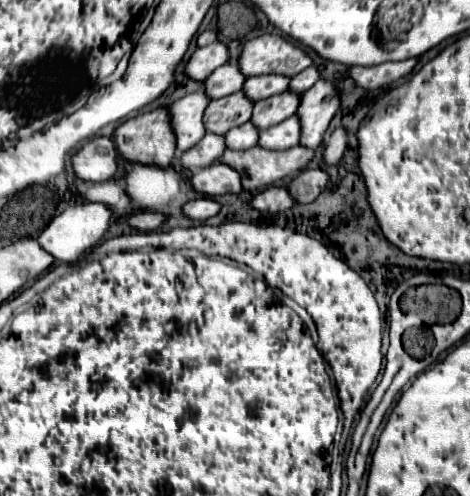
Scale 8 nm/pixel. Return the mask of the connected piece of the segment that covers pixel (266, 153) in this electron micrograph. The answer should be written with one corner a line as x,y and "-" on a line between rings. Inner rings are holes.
256,145
246,151
226,149
220,161
234,165
238,173
246,173
248,179
242,179
246,191
262,191
264,187
276,185
280,183
280,179
296,175
302,169
306,169
308,163
314,159
314,153
314,149
302,145
284,151
272,151

